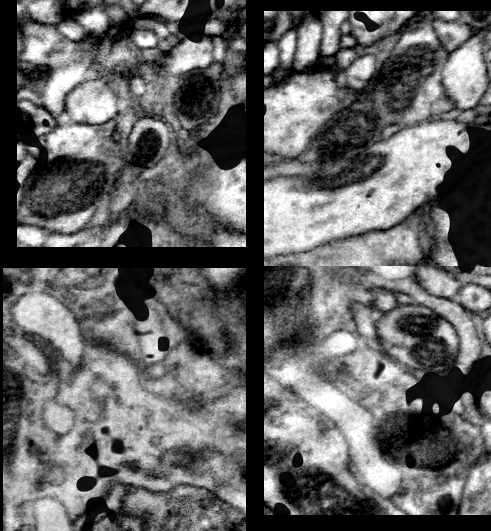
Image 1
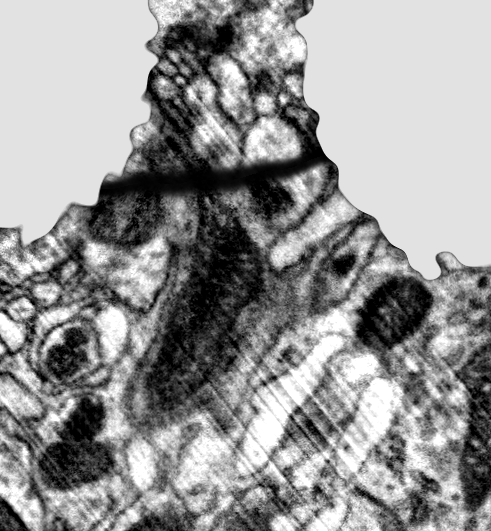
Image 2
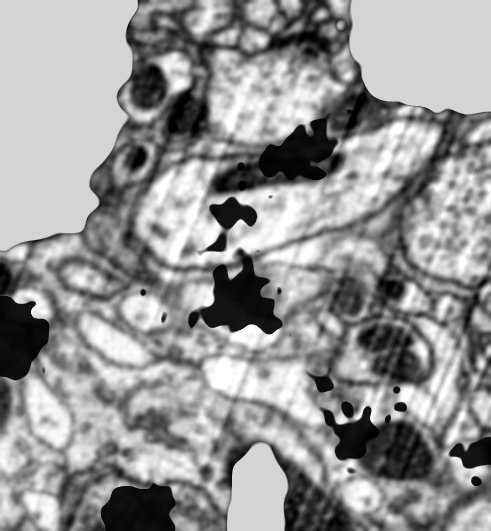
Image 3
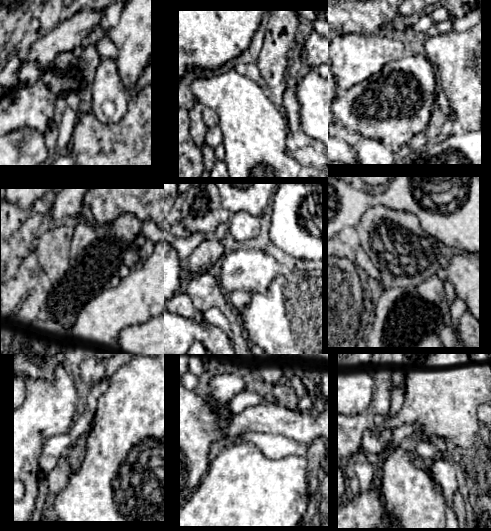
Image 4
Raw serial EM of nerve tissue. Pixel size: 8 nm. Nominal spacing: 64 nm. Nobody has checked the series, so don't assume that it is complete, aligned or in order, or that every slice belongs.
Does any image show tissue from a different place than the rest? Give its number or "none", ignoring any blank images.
4

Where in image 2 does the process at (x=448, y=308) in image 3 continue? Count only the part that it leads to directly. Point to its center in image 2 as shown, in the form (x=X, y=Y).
(x=20, y=309)

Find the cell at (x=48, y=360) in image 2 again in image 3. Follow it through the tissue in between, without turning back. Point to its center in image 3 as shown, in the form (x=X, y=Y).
(x=380, y=351)

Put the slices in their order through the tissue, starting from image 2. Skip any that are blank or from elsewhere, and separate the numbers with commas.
2, 1, 3

